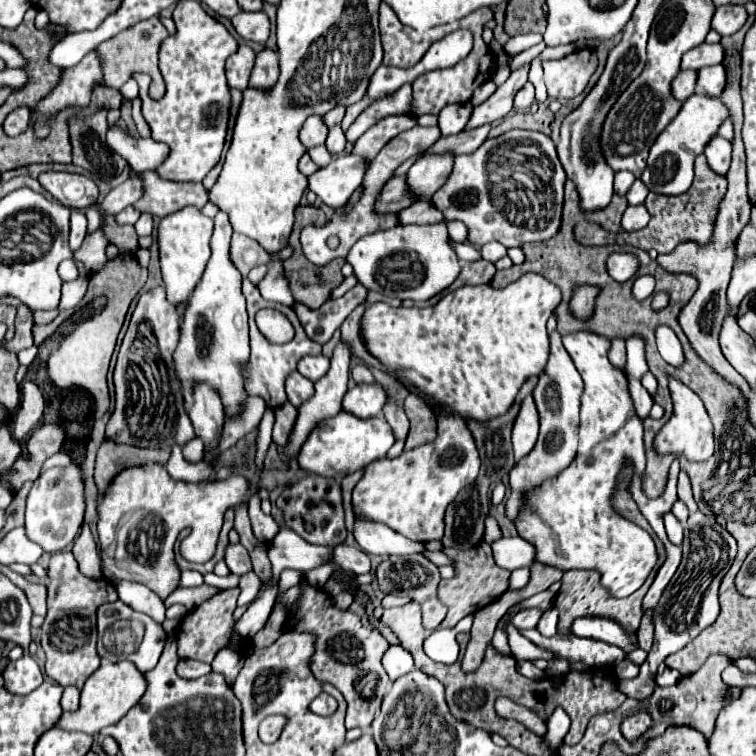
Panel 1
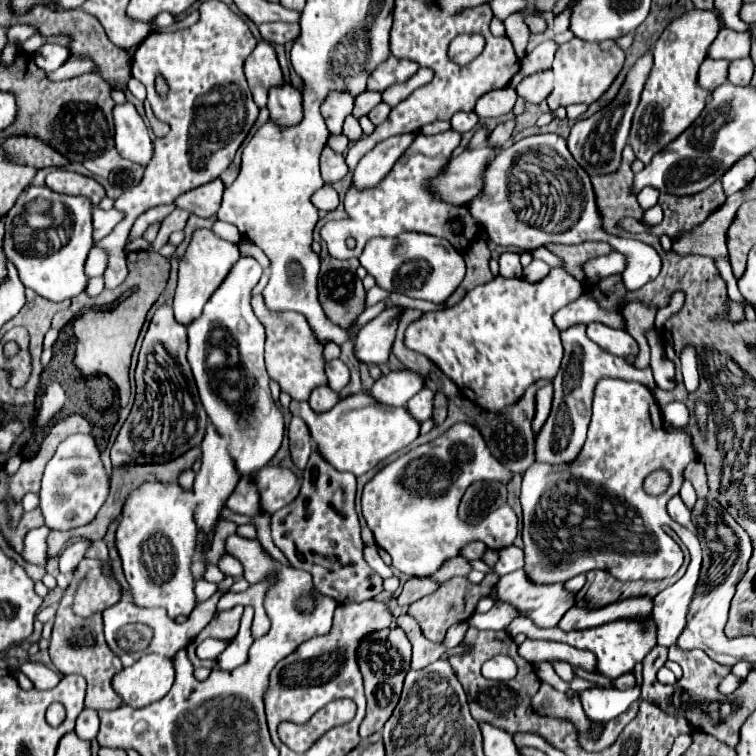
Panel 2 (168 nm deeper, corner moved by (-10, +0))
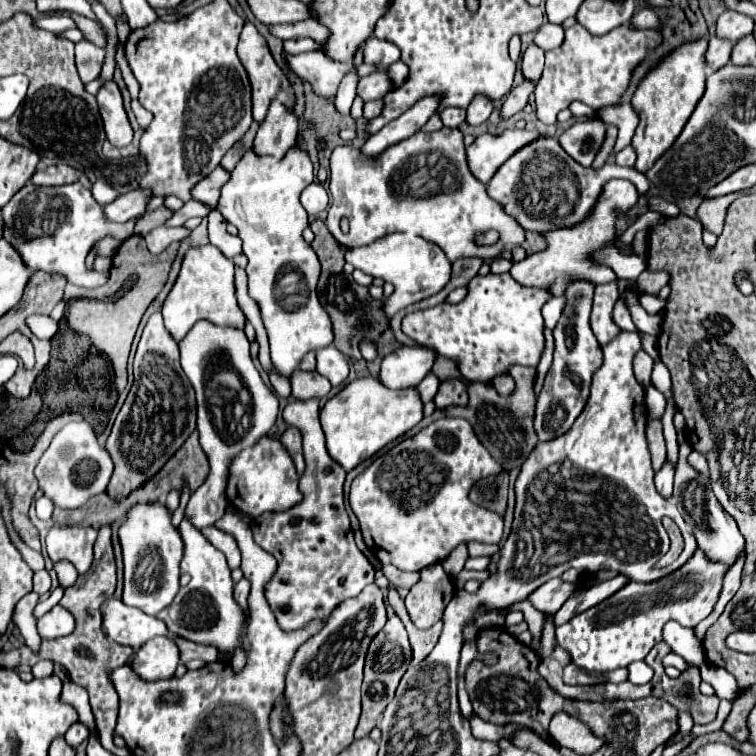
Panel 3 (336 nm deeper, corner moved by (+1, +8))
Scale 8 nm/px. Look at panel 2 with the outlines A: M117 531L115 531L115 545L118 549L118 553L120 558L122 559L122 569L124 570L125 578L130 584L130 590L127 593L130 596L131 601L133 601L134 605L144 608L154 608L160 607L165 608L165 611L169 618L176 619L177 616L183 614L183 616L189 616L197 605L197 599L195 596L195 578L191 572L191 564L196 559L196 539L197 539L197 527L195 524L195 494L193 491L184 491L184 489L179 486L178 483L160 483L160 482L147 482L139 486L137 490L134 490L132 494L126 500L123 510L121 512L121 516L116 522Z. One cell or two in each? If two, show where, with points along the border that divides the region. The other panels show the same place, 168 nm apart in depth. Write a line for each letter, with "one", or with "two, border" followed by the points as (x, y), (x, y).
A: one

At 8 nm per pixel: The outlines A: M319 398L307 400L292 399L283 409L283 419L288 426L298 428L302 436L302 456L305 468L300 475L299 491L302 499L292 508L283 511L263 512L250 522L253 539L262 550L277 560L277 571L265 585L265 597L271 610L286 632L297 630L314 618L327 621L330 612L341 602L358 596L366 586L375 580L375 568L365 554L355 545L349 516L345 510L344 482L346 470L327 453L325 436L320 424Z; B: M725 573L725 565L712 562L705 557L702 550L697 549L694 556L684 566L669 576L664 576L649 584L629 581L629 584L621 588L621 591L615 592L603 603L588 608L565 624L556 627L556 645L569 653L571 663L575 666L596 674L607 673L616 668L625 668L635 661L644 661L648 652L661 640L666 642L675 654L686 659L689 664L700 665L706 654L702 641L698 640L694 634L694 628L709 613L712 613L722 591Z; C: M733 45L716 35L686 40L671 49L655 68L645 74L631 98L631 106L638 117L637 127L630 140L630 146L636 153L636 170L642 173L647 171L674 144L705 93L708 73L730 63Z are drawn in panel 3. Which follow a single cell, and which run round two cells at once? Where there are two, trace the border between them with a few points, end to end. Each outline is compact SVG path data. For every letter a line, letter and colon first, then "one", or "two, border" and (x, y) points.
A: one
B: two, border (693, 629), (671, 619), (661, 627), (662, 639)
C: two, border (708, 37), (703, 59), (705, 67), (709, 71)

